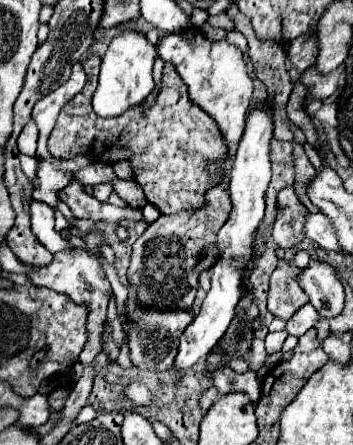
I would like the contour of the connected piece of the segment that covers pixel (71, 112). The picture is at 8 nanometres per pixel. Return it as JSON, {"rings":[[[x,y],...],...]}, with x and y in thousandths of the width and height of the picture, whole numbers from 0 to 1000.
{"rings":[[[258,124],[229,146],[246,164],[246,191],[178,240],[178,254],[167,254],[161,281],[139,308],[144,348],[190,357],[246,339],[286,366],[331,366],[360,357],[377,375],[377,402],[405,420],[416,452],[439,461],[456,483],[575,470],[586,425],[632,411],[632,393],[586,384],[586,366],[632,362],[632,353],[643,353],[643,326],[609,272],[598,272],[598,263],[535,222],[530,196],[507,178],[496,151],[467,142],[456,187],[445,191],[445,222],[433,240],[405,240],[405,258],[399,236],[382,236],[382,245],[365,245],[326,267],[292,267],[269,258],[258,240],[286,133]]]}

